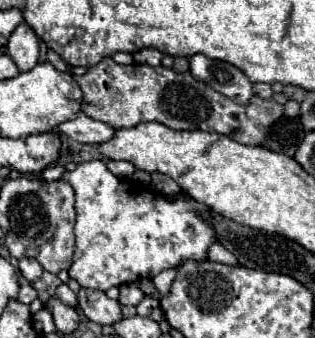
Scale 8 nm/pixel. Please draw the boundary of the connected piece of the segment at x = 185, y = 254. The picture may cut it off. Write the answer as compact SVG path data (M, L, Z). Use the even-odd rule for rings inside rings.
M91 160L79 164L73 172L65 172L67 180L75 190L75 252L73 264L69 268L69 278L77 280L81 288L91 290L109 290L127 282L153 278L165 268L177 268L183 260L203 260L207 256L207 246L215 242L213 230L197 216L197 212L207 212L209 208L195 200L167 200L161 198L133 180L121 180L113 176L101 160Z

